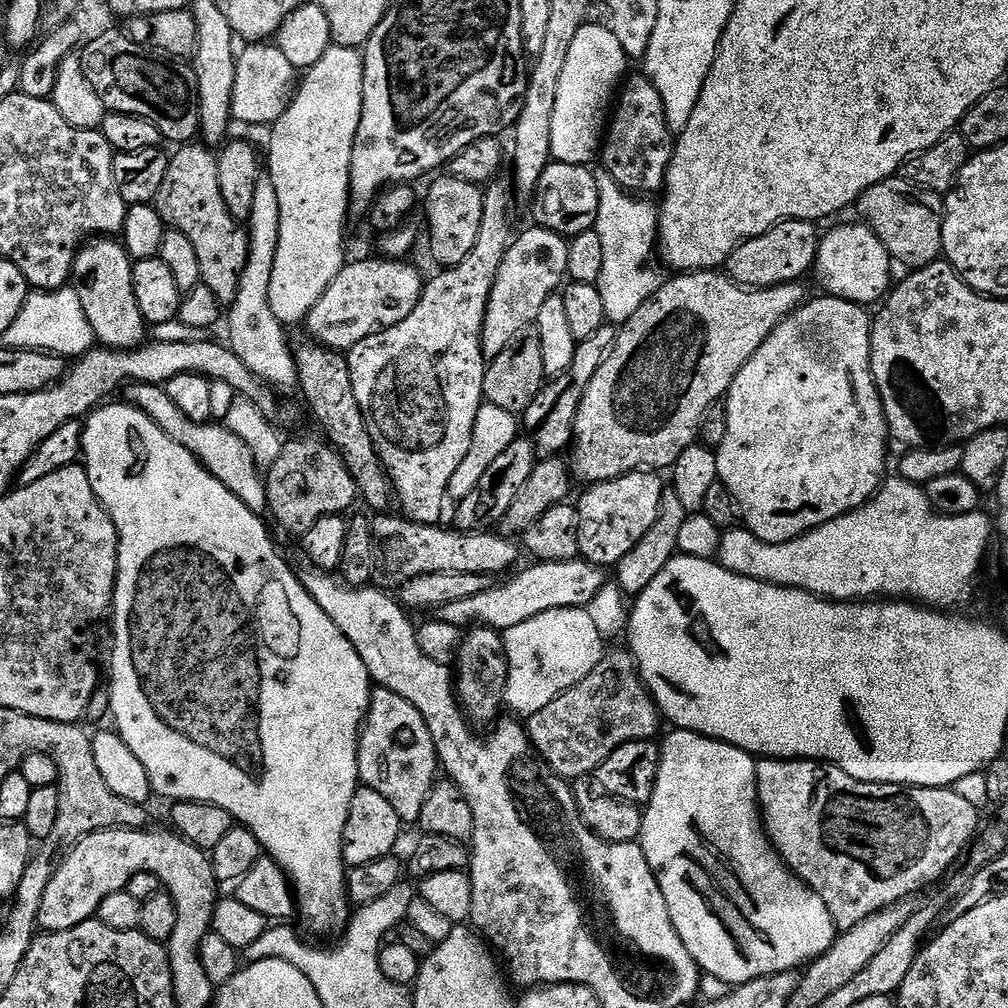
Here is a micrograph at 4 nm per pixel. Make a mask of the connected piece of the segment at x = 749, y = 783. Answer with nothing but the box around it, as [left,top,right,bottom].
[639,730,838,986]

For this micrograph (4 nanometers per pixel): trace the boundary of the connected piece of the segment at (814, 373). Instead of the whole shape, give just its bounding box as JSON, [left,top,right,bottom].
[715,294,890,544]

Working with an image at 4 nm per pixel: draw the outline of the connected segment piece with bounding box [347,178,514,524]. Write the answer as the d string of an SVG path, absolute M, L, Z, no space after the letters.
M497 178L484 188L482 198L482 226L480 237L474 242L474 250L462 258L457 268L437 271L433 280L424 285L418 306L410 318L402 318L394 326L376 332L370 338L362 338L347 353L354 394L365 406L372 404L370 427L376 452L384 464L398 501L399 511L413 524L440 524L444 512L444 500L449 499L448 487L454 470L470 450L474 434L474 418L484 399L484 369L486 361L480 345L488 295L494 286L494 278L502 266L502 258L514 239L512 216L508 211L514 201L514 188L507 179Z

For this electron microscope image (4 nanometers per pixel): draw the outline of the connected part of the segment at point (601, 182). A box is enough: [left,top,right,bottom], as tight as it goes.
[595,171,662,326]

